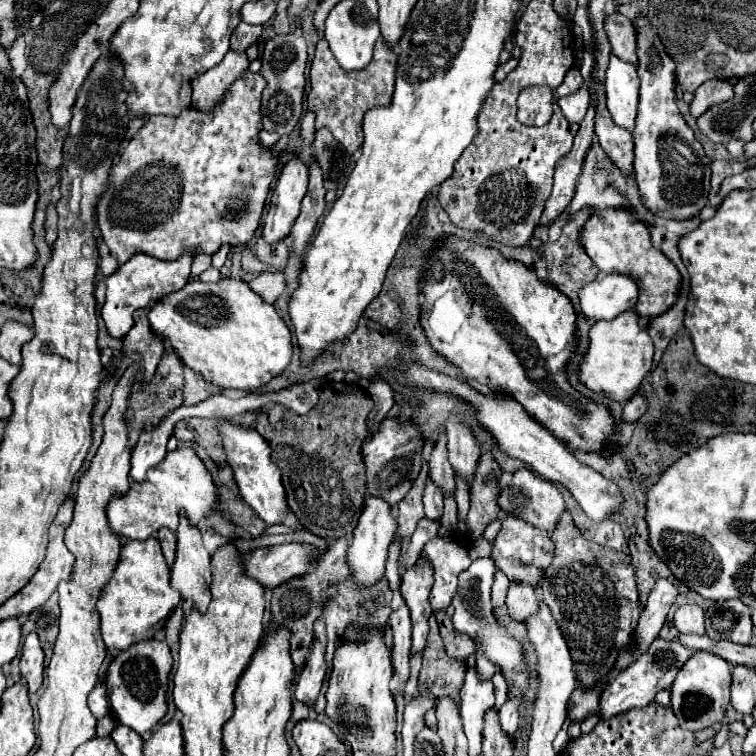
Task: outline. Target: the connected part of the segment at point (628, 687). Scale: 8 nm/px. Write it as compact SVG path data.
M660 637L654 639L652 645L644 651L644 655L640 655L640 659L636 659L636 663L628 665L602 691L602 695L600 695L602 719L610 719L610 717L616 717L616 715L620 715L624 711L630 711L630 709L636 709L636 707L646 707L648 703L652 703L654 695L660 689L666 689L666 687L672 685L672 681L676 679L676 673L680 671L680 667L692 655L694 655L694 651L692 649L686 649L678 641L666 641L666 639L660 639Z

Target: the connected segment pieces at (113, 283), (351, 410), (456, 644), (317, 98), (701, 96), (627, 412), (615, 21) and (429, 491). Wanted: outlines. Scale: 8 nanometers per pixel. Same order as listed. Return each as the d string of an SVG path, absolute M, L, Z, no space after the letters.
M136 253L132 259L128 259L124 265L118 267L114 275L106 279L106 303L100 311L100 317L106 323L106 329L112 337L122 339L134 325L132 315L140 307L150 307L156 303L166 293L180 291L188 279L190 279L190 265L192 265L192 255L182 255L176 261L162 261L144 253Z
M326 383L320 389L320 401L306 415L296 415L284 405L274 405L268 413L260 413L256 419L256 431L268 441L272 455L270 459L278 465L282 473L282 485L286 489L288 505L296 519L304 525L304 529L314 535L334 541L346 537L354 531L358 523L358 515L364 507L366 497L366 479L364 479L364 463L360 459L360 445L370 435L368 415L372 411L370 393L358 383Z
M434 611L434 617L440 625L440 635L444 639L444 647L446 647L446 653L454 659L462 659L466 661L474 651L474 643L472 639L468 639L468 635L464 633L458 633L454 627L452 627L452 621L450 617L446 615L446 611Z
M324 39L318 41L316 55L314 55L314 61L312 61L312 67L310 67L310 85L312 85L312 91L308 95L308 107L316 113L316 129L328 127L332 131L332 135L344 145L344 149L348 153L354 153L362 145L362 117L364 117L364 113L368 109L372 109L372 107L388 107L388 103L392 101L394 71L396 71L396 55L394 55L394 51L382 39L376 41L374 59L362 71L344 71L336 63L336 59L334 59L328 43Z
M708 81L700 85L700 89L694 91L694 99L690 103L690 115L698 117L702 115L710 105L730 101L734 97L732 85L728 81Z
M636 393L636 395L624 405L624 415L622 415L622 419L628 421L628 423L634 423L636 419L640 419L640 415L646 411L646 407L648 407L646 399Z
M614 13L606 19L606 33L608 33L608 39L612 43L612 53L618 57L618 59L624 59L626 63L632 63L632 65L638 65L638 57L636 57L636 31L632 27L632 23L620 15L620 13Z
M428 479L426 489L424 489L424 509L426 509L428 519L442 517L442 499L444 499L444 493L440 491L440 487L436 487L436 483Z

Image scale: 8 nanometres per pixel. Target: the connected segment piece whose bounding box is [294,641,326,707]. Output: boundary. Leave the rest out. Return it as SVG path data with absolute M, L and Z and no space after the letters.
M314 641L314 647L308 655L306 667L298 677L296 683L296 691L294 691L294 699L312 707L316 703L316 697L320 693L322 681L324 681L324 673L326 673L326 661L324 661L324 651L320 647L318 641Z

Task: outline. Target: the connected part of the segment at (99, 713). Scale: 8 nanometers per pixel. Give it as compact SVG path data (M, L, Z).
M98 683L92 689L92 693L88 697L88 707L90 707L90 711L94 713L96 719L100 719L108 713L108 695L106 695L106 685L104 683Z

